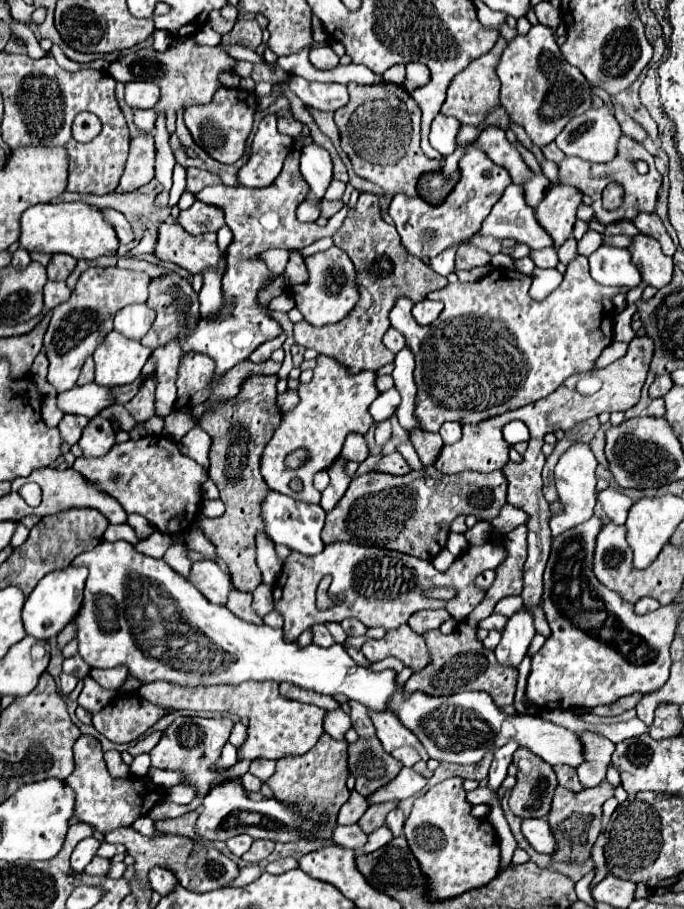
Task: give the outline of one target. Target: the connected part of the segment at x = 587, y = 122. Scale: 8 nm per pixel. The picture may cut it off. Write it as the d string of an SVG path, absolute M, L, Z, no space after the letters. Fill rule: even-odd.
M604 105L600 109L588 109L586 113L572 117L572 121L556 137L556 145L564 155L580 157L580 159L592 161L592 163L608 163L616 157L616 147L618 147L620 135L622 133L620 133L618 121L614 119L610 107Z

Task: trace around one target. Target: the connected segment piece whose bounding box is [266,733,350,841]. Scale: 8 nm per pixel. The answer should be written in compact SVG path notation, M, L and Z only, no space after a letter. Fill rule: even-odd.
M322 735L318 743L306 755L293 755L276 761L276 773L266 781L274 793L274 799L286 805L296 805L304 819L312 819L316 829L306 839L330 839L336 825L336 815L342 803L348 801L350 793L346 789L348 769L346 769L346 741Z

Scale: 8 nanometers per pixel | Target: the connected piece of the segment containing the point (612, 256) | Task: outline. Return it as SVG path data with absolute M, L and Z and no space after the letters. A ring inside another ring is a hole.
M600 245L590 257L590 277L600 285L616 287L638 287L640 271L632 265L632 255L628 249L618 249L614 245Z

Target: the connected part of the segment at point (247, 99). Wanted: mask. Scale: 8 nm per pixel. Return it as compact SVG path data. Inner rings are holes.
M220 87L214 93L210 103L186 107L184 123L186 123L194 143L200 145L212 159L226 163L226 165L232 165L246 153L246 141L252 133L256 107L258 107L258 99L252 91Z

